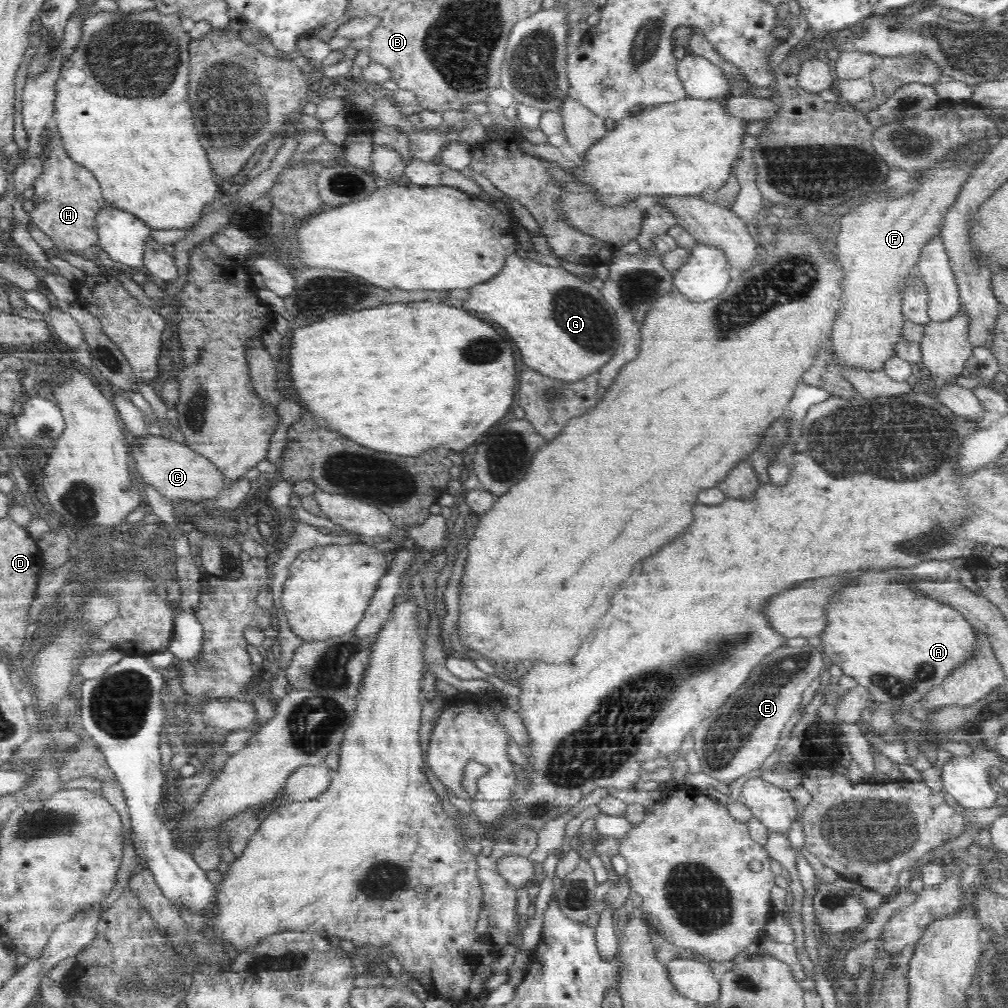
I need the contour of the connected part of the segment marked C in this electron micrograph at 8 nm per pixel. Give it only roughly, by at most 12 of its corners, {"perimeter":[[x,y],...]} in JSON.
{"perimeter":[[131,442],[136,474],[172,501],[226,488],[219,467],[186,444]]}

